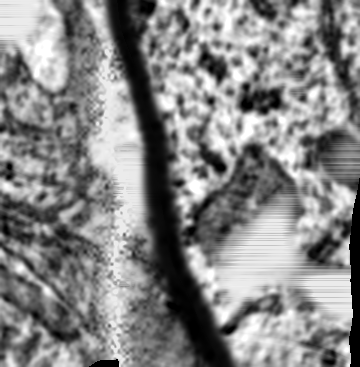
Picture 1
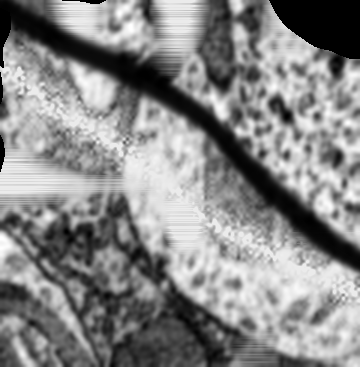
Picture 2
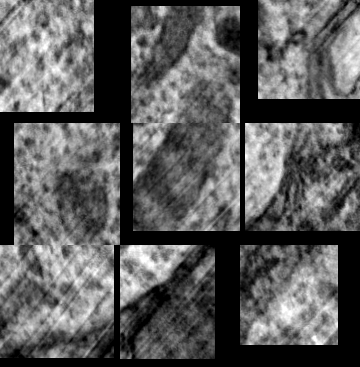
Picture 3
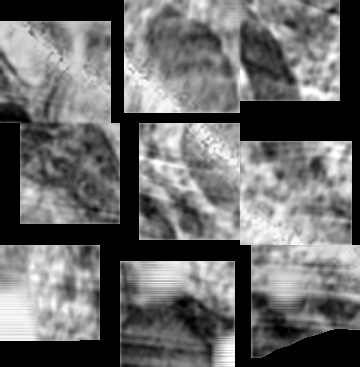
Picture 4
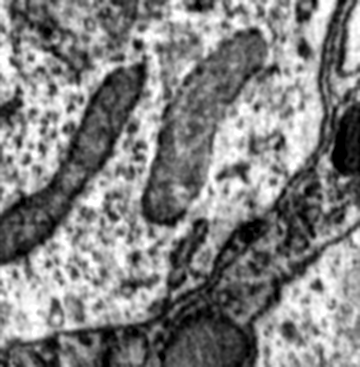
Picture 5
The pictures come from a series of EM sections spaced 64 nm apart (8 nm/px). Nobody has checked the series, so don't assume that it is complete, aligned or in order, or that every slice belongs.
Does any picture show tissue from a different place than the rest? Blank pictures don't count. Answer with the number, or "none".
none

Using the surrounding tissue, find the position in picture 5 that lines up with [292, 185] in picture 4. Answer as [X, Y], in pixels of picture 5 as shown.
[90, 174]

